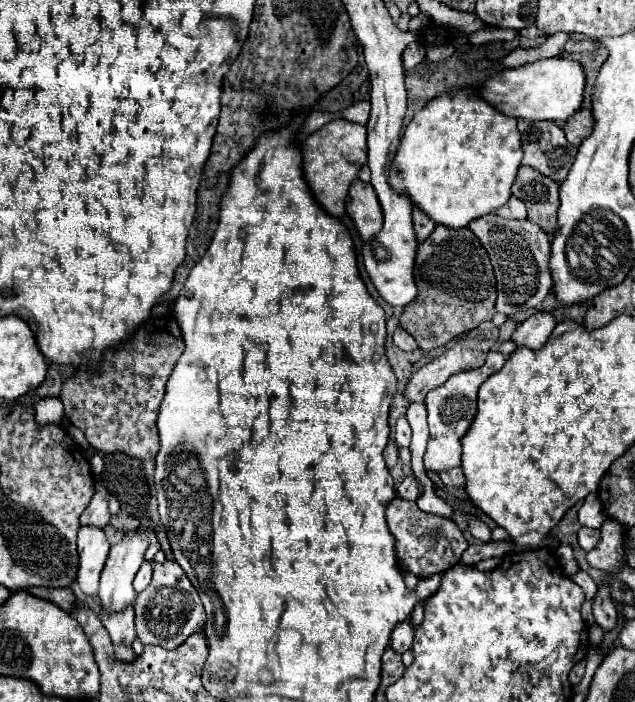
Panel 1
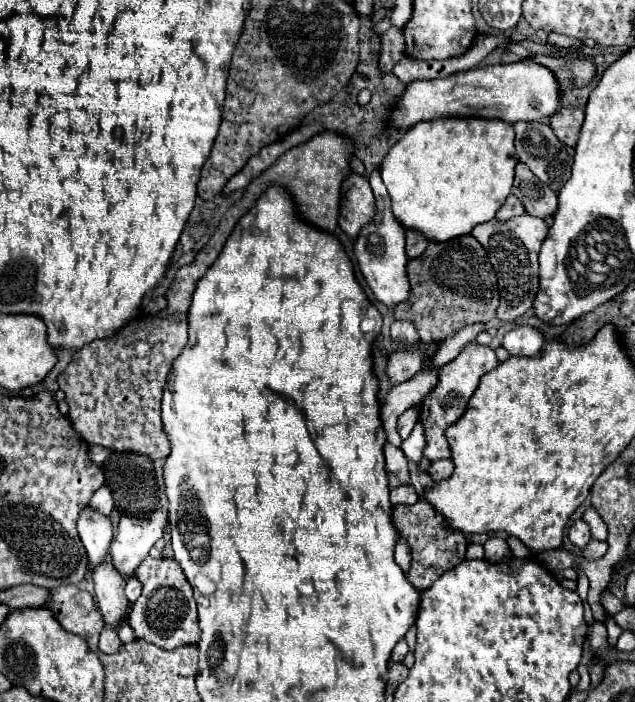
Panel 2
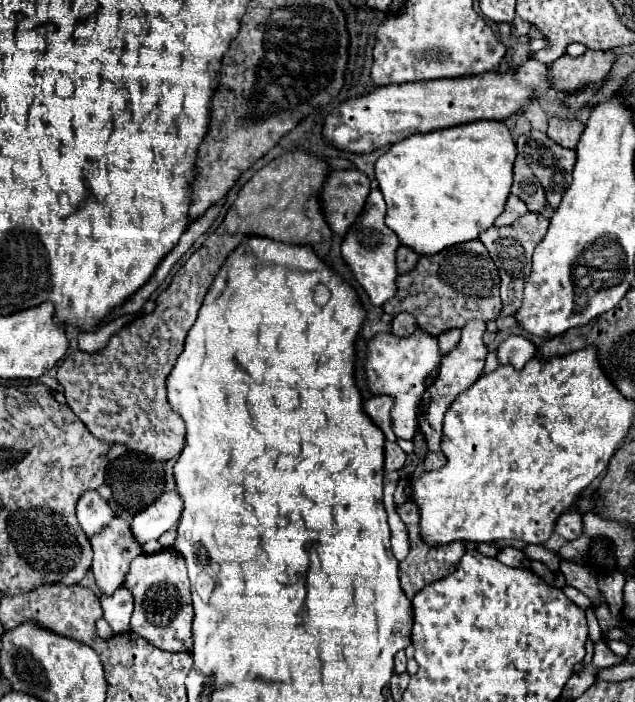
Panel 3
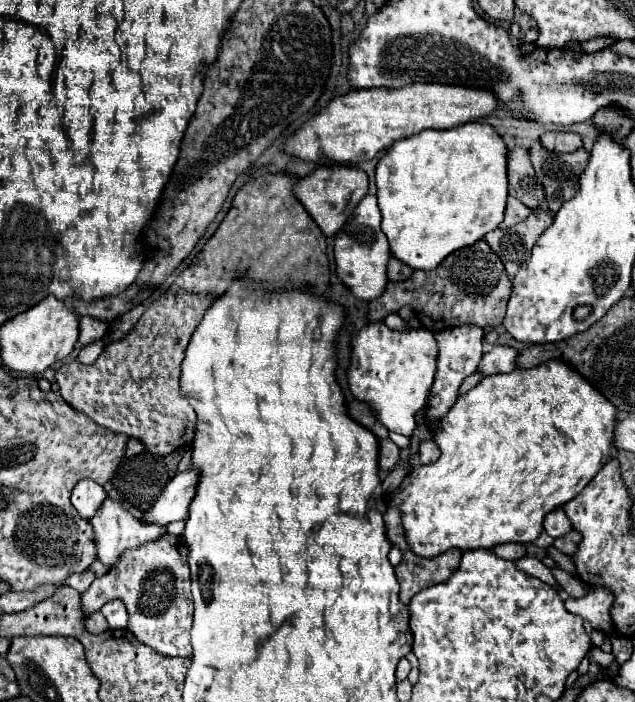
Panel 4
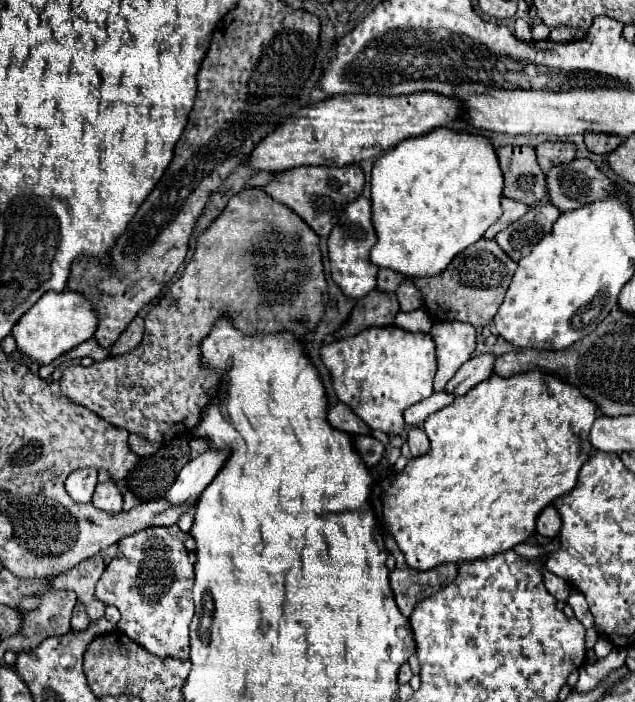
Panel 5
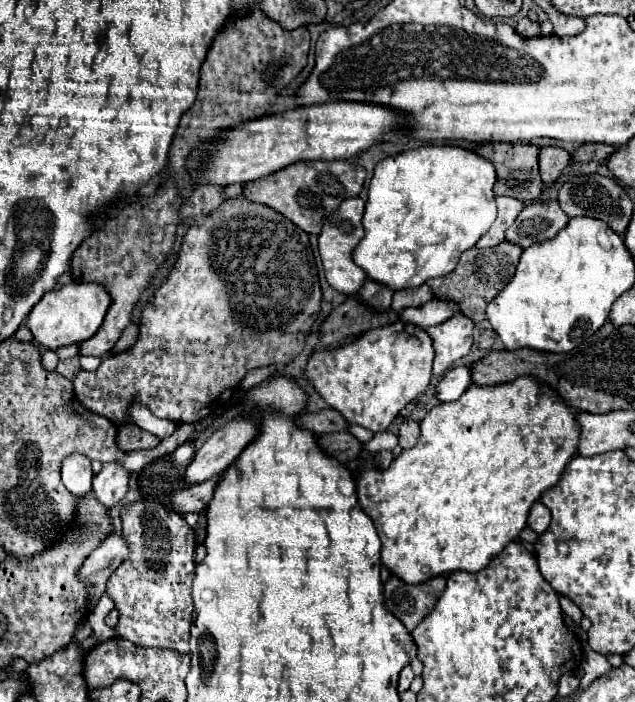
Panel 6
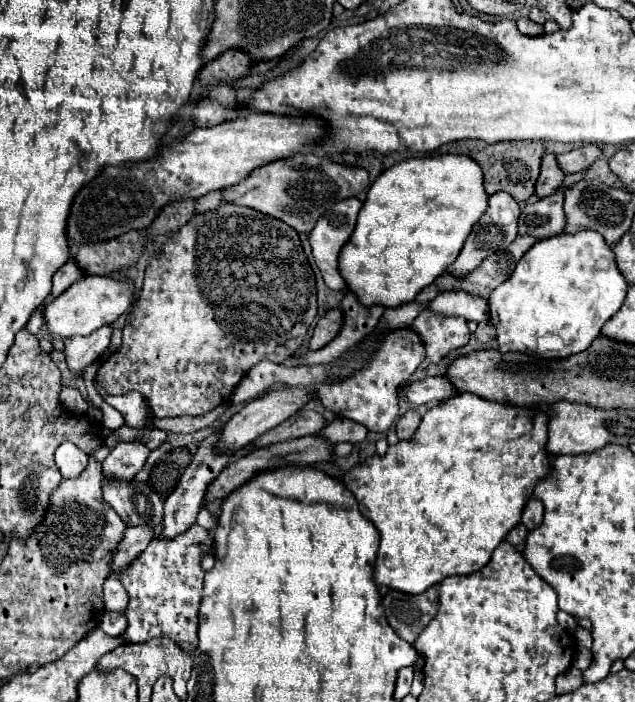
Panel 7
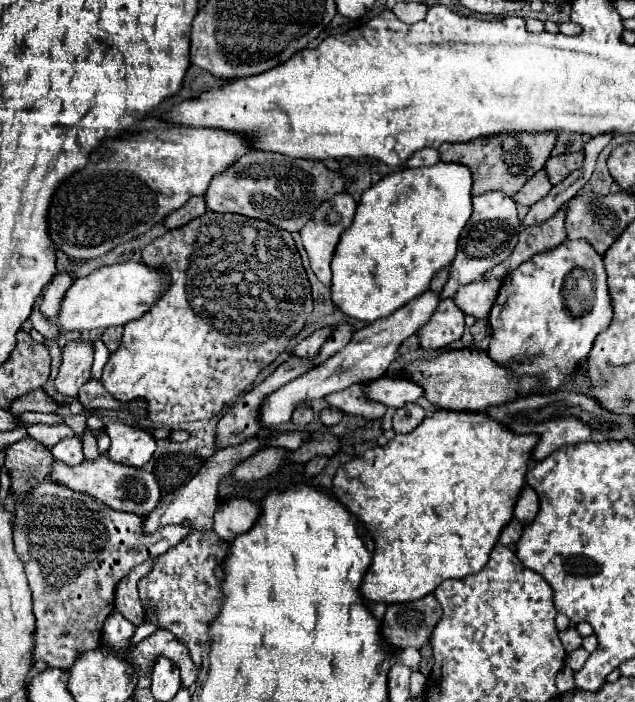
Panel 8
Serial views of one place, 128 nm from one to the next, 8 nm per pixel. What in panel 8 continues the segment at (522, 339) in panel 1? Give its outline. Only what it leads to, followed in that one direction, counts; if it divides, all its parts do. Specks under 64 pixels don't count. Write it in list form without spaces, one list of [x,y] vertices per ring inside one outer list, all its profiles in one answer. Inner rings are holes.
[[[384,376],[368,384],[370,384],[370,396],[374,396],[374,400],[382,400],[382,404],[394,410],[402,408],[408,402],[416,402],[418,398],[424,396],[424,388],[406,378],[392,378],[392,376],[386,378]]]

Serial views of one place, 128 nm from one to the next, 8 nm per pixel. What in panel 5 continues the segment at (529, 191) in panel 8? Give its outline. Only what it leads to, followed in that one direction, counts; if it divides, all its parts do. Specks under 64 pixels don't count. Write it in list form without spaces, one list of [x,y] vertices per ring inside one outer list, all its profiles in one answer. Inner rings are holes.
[[[544,142],[536,148],[538,164],[546,172],[546,168],[562,162],[570,162],[576,156],[576,146],[572,142]]]

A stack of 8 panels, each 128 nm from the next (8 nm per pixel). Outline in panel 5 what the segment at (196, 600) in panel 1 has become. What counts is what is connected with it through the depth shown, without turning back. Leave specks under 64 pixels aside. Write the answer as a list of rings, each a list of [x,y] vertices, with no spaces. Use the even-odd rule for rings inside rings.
[[[178,526],[170,528],[148,528],[146,532],[138,532],[134,536],[122,538],[118,542],[116,558],[106,566],[104,574],[96,584],[96,598],[104,604],[112,604],[120,610],[122,618],[118,628],[126,632],[136,644],[146,648],[148,652],[160,658],[188,658],[188,626],[194,616],[194,602],[192,602],[192,586],[194,586],[194,540],[190,534],[178,530]],[[78,600],[74,606],[74,612],[72,612],[72,628],[74,630],[86,630],[90,625],[90,623],[86,623],[86,617],[86,606],[84,606],[84,602]]]

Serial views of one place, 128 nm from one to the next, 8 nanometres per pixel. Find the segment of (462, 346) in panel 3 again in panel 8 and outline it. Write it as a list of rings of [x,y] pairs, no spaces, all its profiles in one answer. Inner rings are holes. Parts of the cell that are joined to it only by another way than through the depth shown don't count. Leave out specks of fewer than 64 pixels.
[[[452,298],[442,300],[430,320],[416,332],[420,348],[430,354],[456,342],[464,334],[464,312],[452,302]]]

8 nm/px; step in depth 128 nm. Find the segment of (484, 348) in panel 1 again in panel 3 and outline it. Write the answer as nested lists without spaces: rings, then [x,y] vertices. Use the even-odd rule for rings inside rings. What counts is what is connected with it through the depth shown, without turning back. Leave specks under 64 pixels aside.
[[[378,394],[378,396],[372,396],[364,402],[364,410],[366,414],[374,420],[374,424],[384,432],[386,440],[388,442],[396,442],[396,436],[390,428],[390,412],[394,408],[394,398],[386,396],[386,394]]]

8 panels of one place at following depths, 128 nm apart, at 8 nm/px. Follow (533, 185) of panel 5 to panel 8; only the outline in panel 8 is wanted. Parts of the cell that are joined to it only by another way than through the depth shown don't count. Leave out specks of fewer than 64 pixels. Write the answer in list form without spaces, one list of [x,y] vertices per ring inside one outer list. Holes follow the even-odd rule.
[[[554,132],[538,136],[490,136],[464,144],[442,144],[438,152],[444,162],[460,162],[470,166],[474,176],[474,188],[472,188],[474,196],[492,190],[500,190],[506,196],[514,196],[538,170],[544,168],[554,144],[556,144]]]

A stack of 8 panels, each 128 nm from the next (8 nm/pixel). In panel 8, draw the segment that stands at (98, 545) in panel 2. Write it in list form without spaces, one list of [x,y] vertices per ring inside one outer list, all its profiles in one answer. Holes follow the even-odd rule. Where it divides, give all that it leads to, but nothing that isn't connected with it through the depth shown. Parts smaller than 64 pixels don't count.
[[[66,438],[62,442],[58,442],[52,448],[52,454],[56,460],[64,462],[66,466],[78,466],[84,462],[84,454],[82,454],[82,442],[78,438]]]

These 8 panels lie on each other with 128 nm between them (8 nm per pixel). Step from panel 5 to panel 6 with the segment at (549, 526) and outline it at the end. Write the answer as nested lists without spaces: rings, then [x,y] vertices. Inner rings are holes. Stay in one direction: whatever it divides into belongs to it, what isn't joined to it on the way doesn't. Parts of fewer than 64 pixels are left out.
[[[536,502],[536,504],[532,506],[532,510],[530,510],[528,526],[530,526],[536,534],[544,534],[544,532],[548,530],[548,526],[550,526],[550,520],[552,520],[550,510],[548,510],[544,504]]]

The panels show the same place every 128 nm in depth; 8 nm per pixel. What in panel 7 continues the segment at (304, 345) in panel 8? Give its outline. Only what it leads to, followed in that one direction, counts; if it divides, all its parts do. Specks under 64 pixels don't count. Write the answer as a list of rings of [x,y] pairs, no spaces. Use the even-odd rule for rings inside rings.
[[[334,308],[334,310],[326,312],[326,314],[318,320],[318,324],[316,324],[316,328],[314,328],[314,336],[312,336],[312,340],[310,340],[310,350],[320,350],[320,348],[324,348],[330,340],[334,340],[334,338],[340,334],[342,324],[344,324],[344,314],[342,314],[340,308]]]

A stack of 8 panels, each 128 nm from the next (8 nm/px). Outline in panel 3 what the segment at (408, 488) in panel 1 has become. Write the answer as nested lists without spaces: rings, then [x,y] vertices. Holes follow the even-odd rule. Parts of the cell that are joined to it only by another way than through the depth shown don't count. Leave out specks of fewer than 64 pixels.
[[[386,442],[386,462],[384,462],[386,472],[400,470],[404,466],[404,460],[406,460],[404,450],[394,442]]]

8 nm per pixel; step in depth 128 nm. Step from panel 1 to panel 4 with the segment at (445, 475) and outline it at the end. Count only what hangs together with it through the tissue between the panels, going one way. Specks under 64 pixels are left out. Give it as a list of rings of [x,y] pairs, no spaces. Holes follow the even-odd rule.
[[[422,442],[420,444],[420,462],[426,466],[426,464],[432,464],[440,458],[440,448],[436,446],[436,442]]]

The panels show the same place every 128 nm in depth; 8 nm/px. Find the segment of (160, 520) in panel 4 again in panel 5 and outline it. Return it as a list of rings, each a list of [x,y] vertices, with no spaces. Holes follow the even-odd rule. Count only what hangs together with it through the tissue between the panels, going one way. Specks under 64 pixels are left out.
[[[206,450],[196,460],[190,460],[178,474],[172,488],[168,490],[166,500],[172,506],[184,506],[188,500],[198,498],[220,472],[226,458],[228,458],[226,450]]]

